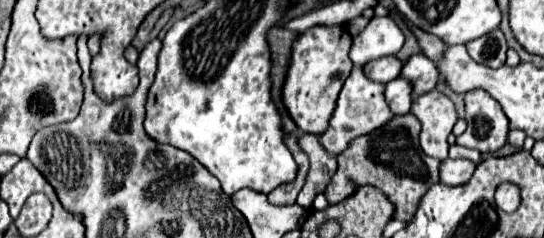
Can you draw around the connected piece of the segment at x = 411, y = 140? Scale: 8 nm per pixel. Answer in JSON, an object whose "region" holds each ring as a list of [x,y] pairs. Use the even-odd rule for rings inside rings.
{"region":[[[412,114],[394,116],[392,122],[384,124],[382,128],[378,128],[366,136],[354,138],[348,144],[348,148],[336,156],[336,160],[338,160],[338,170],[332,176],[332,180],[324,192],[324,196],[330,204],[336,204],[336,202],[348,198],[350,194],[356,192],[358,186],[370,184],[370,186],[376,186],[382,194],[386,194],[390,198],[390,202],[394,204],[393,218],[402,222],[408,222],[412,218],[412,214],[416,212],[416,202],[420,202],[420,198],[428,192],[428,188],[438,182],[440,160],[428,158],[420,150],[418,120]],[[414,158],[418,158],[418,168],[412,162]]]}

